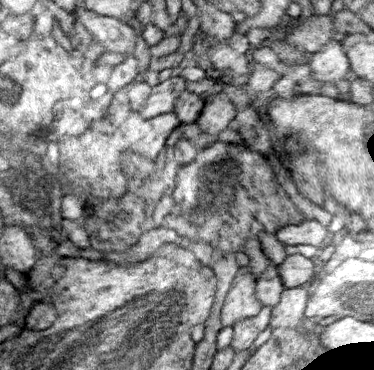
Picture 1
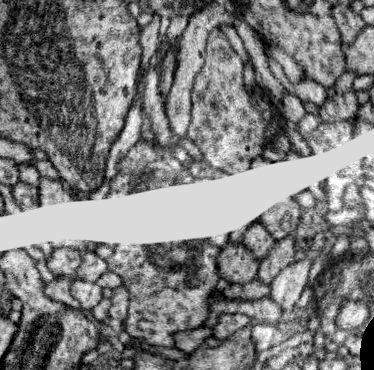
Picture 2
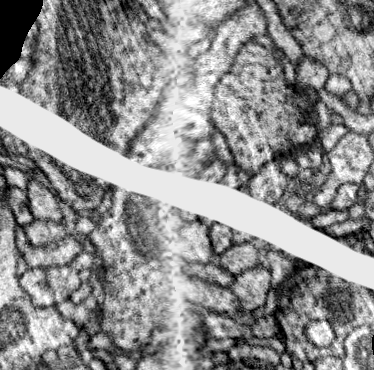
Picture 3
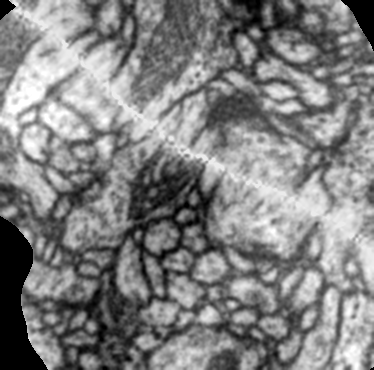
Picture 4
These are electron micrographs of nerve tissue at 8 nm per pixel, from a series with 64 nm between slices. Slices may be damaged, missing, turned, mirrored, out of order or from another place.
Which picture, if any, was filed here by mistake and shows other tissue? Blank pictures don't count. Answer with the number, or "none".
none

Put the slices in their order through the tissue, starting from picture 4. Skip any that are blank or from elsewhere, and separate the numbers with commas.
4, 3, 2, 1

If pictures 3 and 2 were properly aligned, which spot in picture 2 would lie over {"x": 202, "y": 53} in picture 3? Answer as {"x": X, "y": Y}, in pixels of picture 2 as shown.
{"x": 179, "y": 44}

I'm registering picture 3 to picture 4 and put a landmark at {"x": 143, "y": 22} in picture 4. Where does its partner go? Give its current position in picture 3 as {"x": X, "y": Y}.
{"x": 28, "y": 153}

